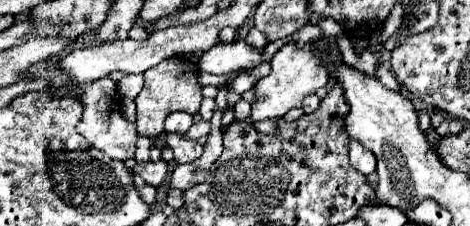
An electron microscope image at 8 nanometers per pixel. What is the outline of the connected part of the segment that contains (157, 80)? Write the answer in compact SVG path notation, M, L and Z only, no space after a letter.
M175 57L165 59L159 65L145 71L145 87L137 95L137 133L151 139L157 137L164 131L165 119L173 111L185 111L197 115L203 96L195 77L197 77L195 63L179 61Z

